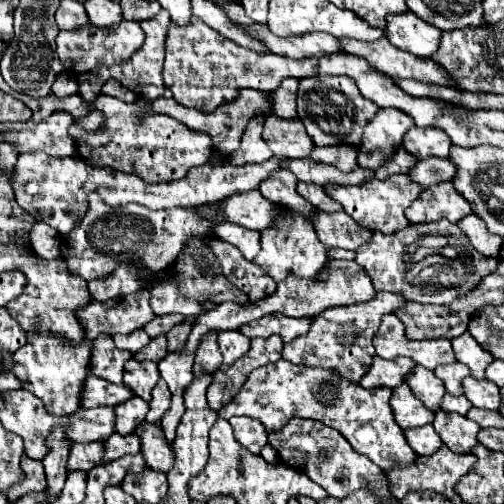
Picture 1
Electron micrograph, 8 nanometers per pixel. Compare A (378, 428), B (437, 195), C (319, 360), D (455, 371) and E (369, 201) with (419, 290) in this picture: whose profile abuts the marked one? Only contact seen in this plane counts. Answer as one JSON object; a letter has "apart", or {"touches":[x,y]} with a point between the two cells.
{"A":"apart","B":{"touches":[434,220]},"C":{"touches":[393,293]},"D":"apart","E":{"touches":[390,233]}}

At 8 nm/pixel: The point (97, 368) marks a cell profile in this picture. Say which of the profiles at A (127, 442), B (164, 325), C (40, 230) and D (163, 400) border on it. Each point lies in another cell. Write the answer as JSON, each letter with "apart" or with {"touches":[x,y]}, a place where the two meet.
{"A":"apart","B":"apart","C":"apart","D":"apart"}

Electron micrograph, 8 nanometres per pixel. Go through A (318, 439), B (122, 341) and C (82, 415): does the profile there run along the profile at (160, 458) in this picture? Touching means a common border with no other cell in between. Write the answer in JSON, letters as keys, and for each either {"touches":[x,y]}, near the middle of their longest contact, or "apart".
{"A":"apart","B":"apart","C":"apart"}

